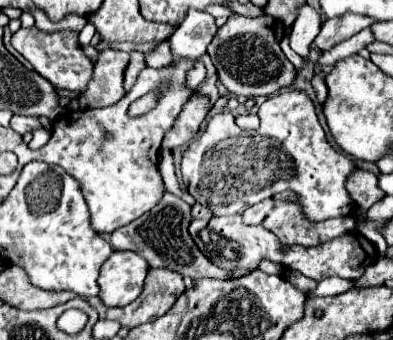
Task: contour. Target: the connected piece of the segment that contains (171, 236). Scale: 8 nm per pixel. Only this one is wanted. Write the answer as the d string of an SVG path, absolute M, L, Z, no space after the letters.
M168 190L164 192L162 200L146 214L142 214L140 218L132 220L130 224L114 230L110 234L110 244L114 246L114 250L132 250L138 252L150 266L154 268L170 268L180 272L182 276L190 276L190 278L230 278L230 272L214 266L208 258L204 258L204 254L196 248L196 244L192 242L190 234L188 234L188 224L190 224L192 216L190 216L190 206L170 194Z

